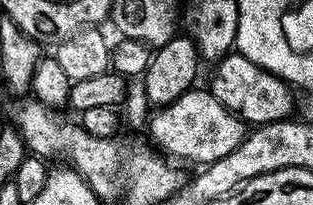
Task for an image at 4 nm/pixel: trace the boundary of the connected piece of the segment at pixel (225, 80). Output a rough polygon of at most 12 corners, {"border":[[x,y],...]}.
{"border":[[232,54],[207,84],[249,126],[284,120],[290,85]]}

